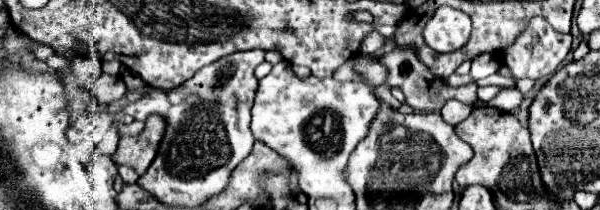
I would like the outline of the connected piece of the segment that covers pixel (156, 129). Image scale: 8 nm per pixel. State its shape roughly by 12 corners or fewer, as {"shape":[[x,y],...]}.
{"shape":[[161,114],[145,120],[145,130],[119,140],[111,160],[139,176],[151,166],[165,136]]}

